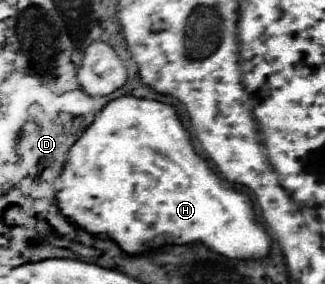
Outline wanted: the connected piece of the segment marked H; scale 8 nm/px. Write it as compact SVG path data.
M123 95L109 101L93 123L71 145L67 161L59 175L61 189L55 193L59 213L75 227L91 233L97 239L111 239L123 253L135 255L147 239L169 233L173 243L189 245L201 243L227 259L267 259L271 251L271 237L263 225L257 223L251 197L227 185L207 161L195 153L191 135L183 127L177 109L155 99L141 99Z

